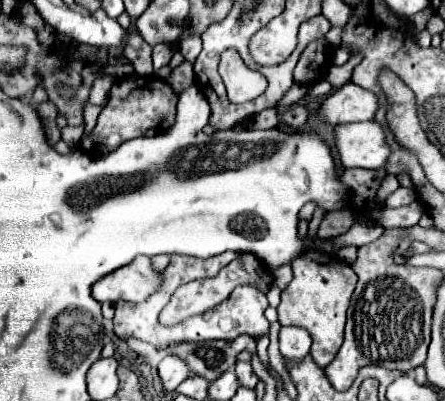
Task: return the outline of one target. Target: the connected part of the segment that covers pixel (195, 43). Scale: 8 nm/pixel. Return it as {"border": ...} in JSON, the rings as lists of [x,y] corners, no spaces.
{"border":[[[192,36],[192,38],[180,42],[180,54],[182,54],[188,62],[192,62],[192,64],[196,62],[200,50],[202,50],[202,40],[200,40],[198,36]]]}

